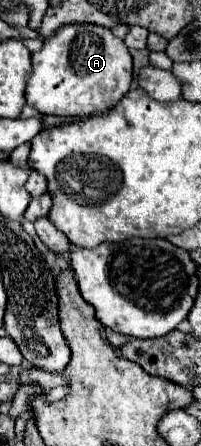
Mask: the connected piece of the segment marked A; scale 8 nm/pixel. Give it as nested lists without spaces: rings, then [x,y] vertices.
[[[62,26],[44,40],[38,52],[32,52],[32,74],[26,86],[26,104],[36,108],[40,114],[52,114],[60,118],[76,118],[104,112],[120,102],[120,98],[130,90],[132,82],[132,56],[124,40],[116,38],[112,30],[104,26]]]

